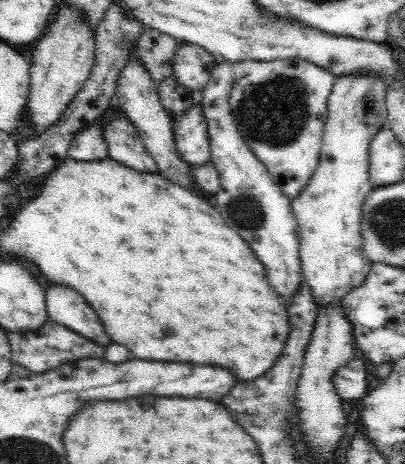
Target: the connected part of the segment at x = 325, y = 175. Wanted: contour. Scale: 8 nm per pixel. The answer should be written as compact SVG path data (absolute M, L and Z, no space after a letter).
M342 75L335 77L334 86L328 99L328 117L323 130L323 141L318 168L310 177L310 182L291 202L297 220L299 240L299 258L303 282L314 297L314 303L320 307L331 304L341 306L343 298L361 285L370 272L370 259L366 257L361 235L362 206L373 186L368 174L368 144L372 136L387 124L385 94L387 86L380 77L370 75Z

